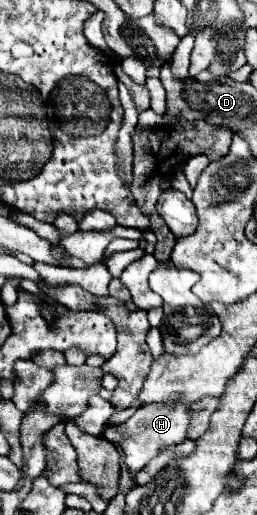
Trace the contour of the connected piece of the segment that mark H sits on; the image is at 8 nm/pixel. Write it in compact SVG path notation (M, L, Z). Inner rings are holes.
M182 402L180 404L148 404L148 408L138 408L134 416L128 418L126 422L106 428L102 432L102 438L106 438L112 444L118 442L122 446L122 452L126 456L124 464L128 466L130 474L136 474L160 452L160 448L184 442L188 424L190 424L188 404L182 404Z

